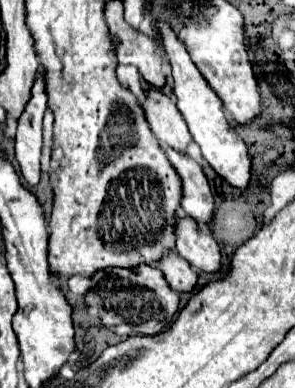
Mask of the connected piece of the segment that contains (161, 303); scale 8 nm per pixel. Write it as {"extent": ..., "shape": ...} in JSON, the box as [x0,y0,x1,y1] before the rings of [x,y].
{"extent":[111,264,179,336],"shape":[[[143,264],[135,270],[115,268],[115,274],[119,274],[119,286],[123,286],[123,298],[115,294],[115,302],[111,302],[111,306],[119,310],[119,318],[123,318],[123,322],[137,326],[147,336],[155,336],[173,324],[179,312],[179,294],[175,290],[169,292],[171,286],[167,284],[159,268],[151,268]]]}

